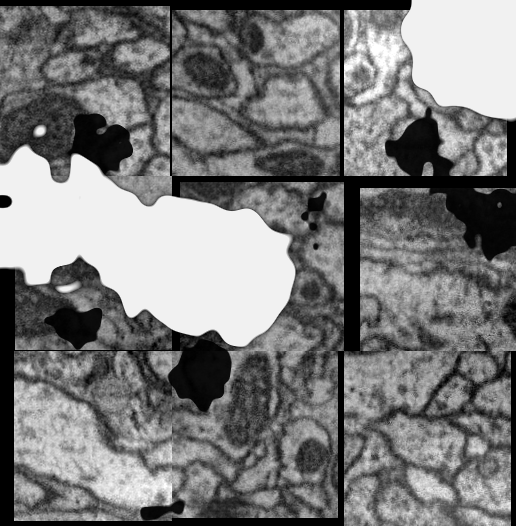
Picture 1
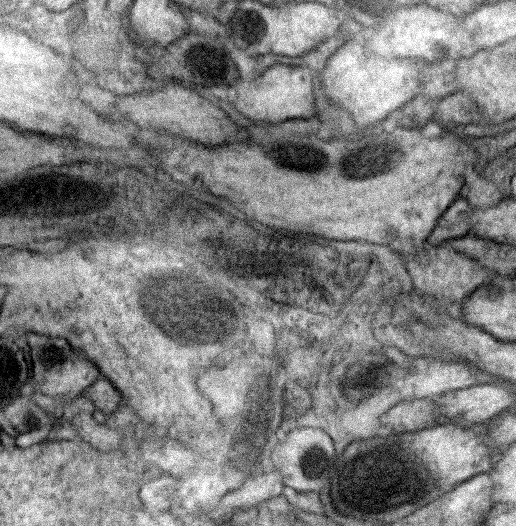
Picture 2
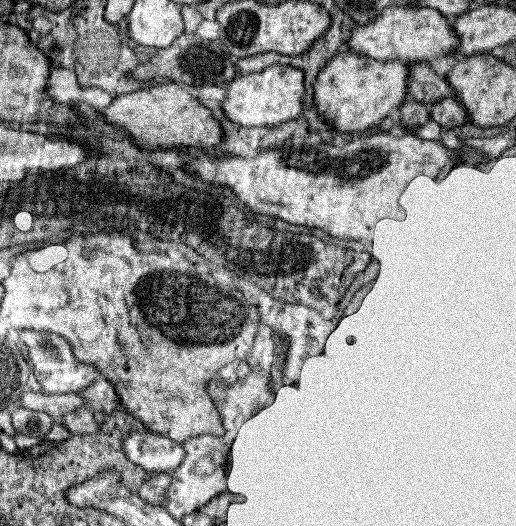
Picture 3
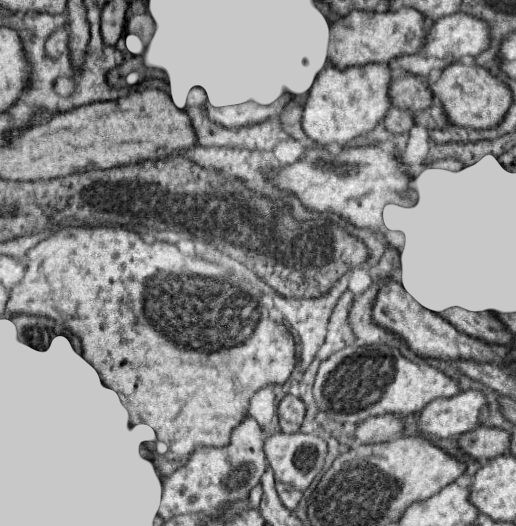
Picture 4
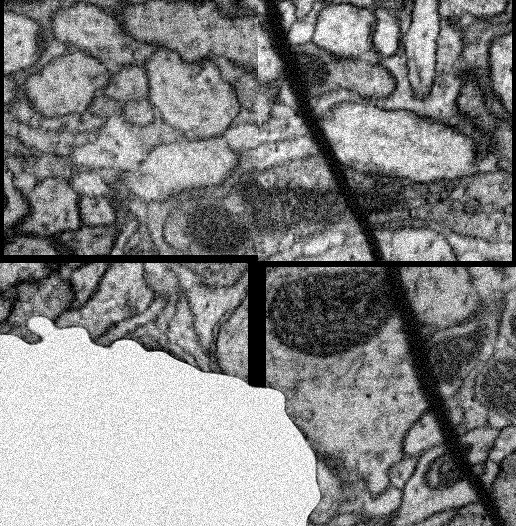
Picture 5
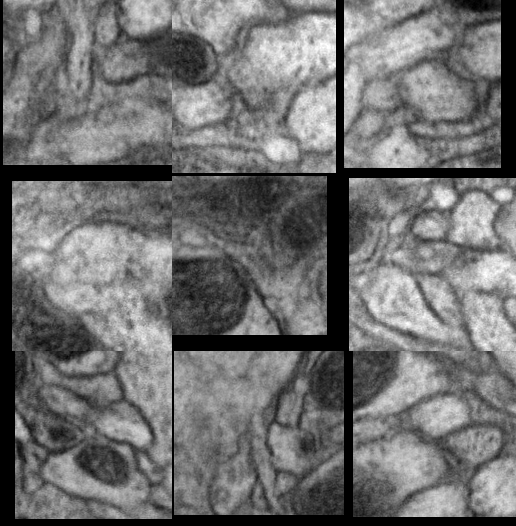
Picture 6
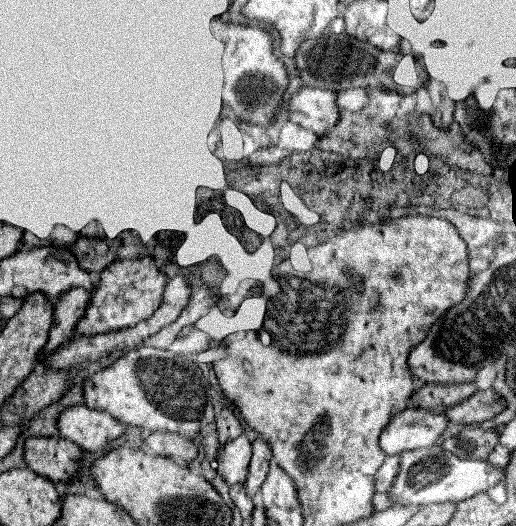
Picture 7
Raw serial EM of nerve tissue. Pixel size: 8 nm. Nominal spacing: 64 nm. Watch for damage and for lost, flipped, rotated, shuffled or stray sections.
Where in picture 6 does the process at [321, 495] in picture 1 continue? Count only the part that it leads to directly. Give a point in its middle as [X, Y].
[285, 480]

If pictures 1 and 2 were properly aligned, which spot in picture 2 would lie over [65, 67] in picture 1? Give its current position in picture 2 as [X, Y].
[411, 412]

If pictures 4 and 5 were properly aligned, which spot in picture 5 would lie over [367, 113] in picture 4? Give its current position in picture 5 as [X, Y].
[164, 99]

